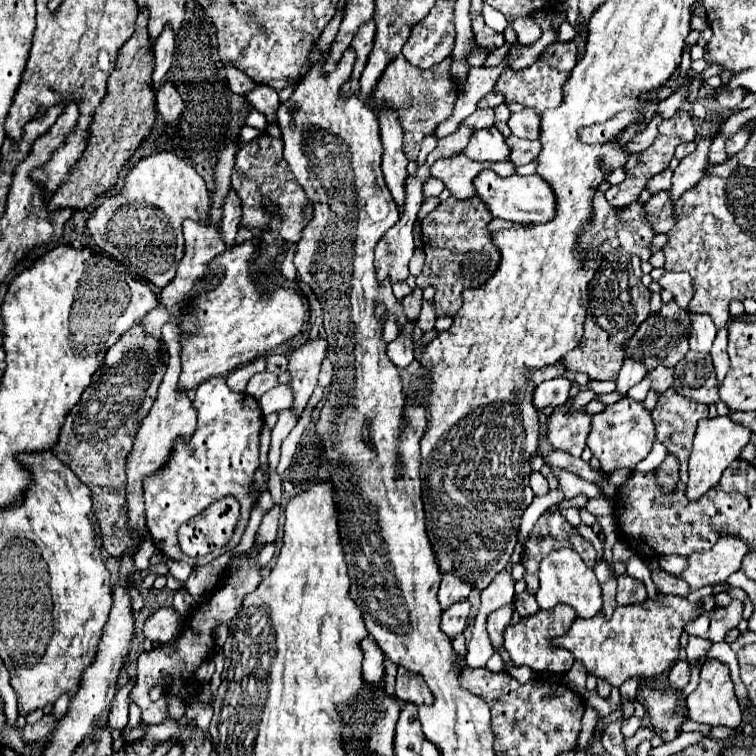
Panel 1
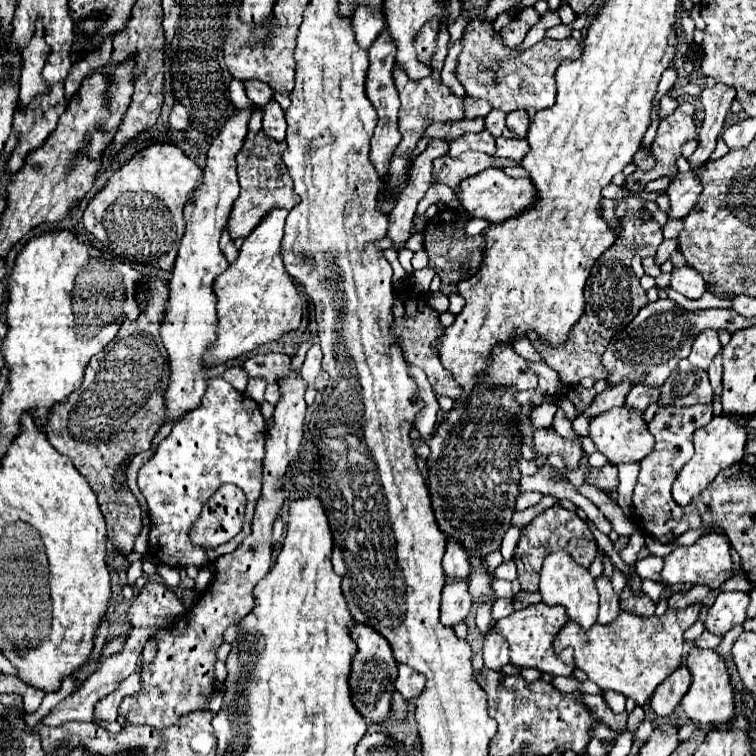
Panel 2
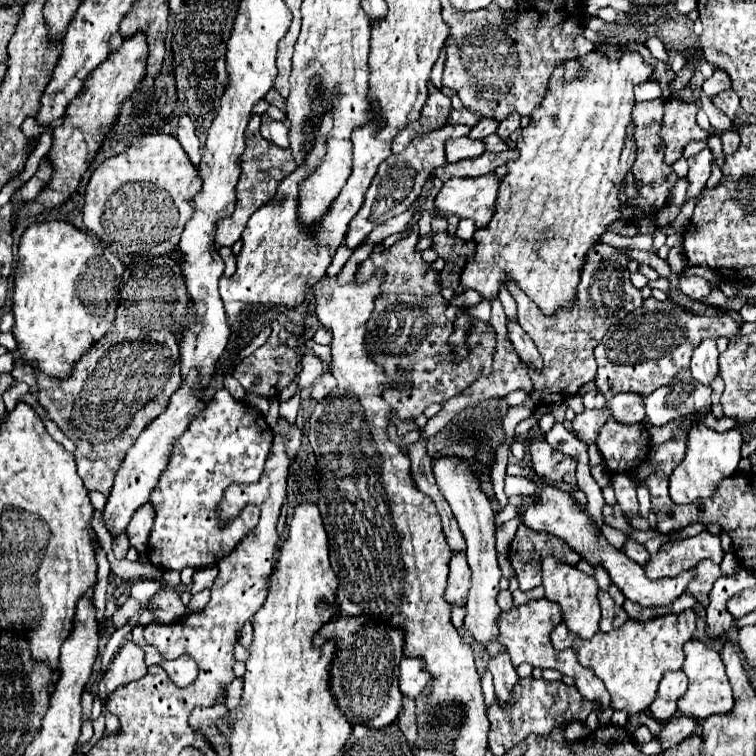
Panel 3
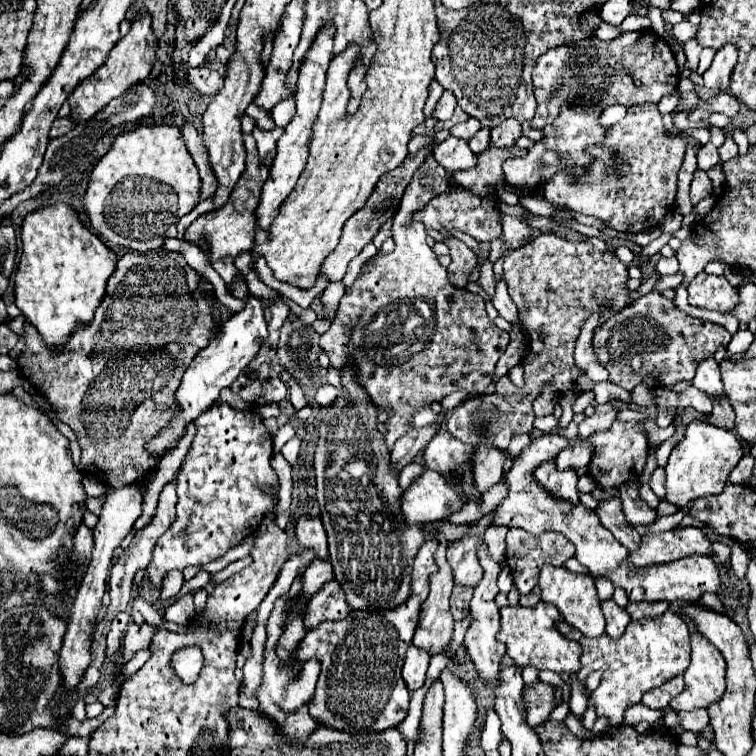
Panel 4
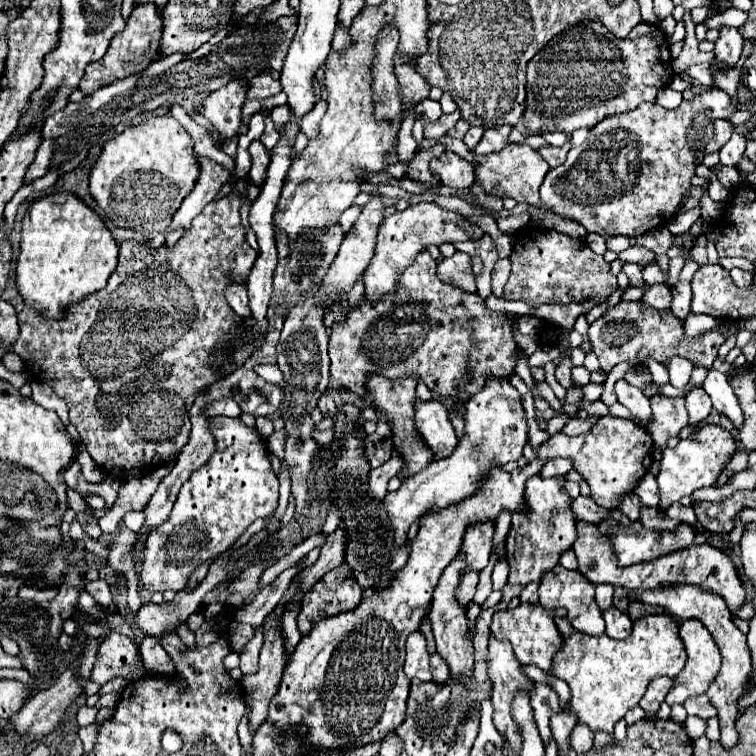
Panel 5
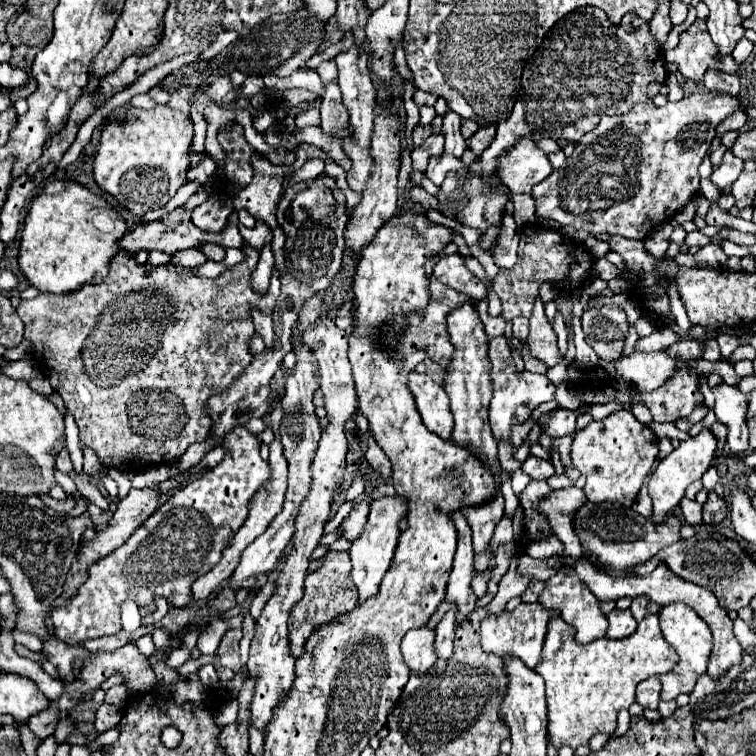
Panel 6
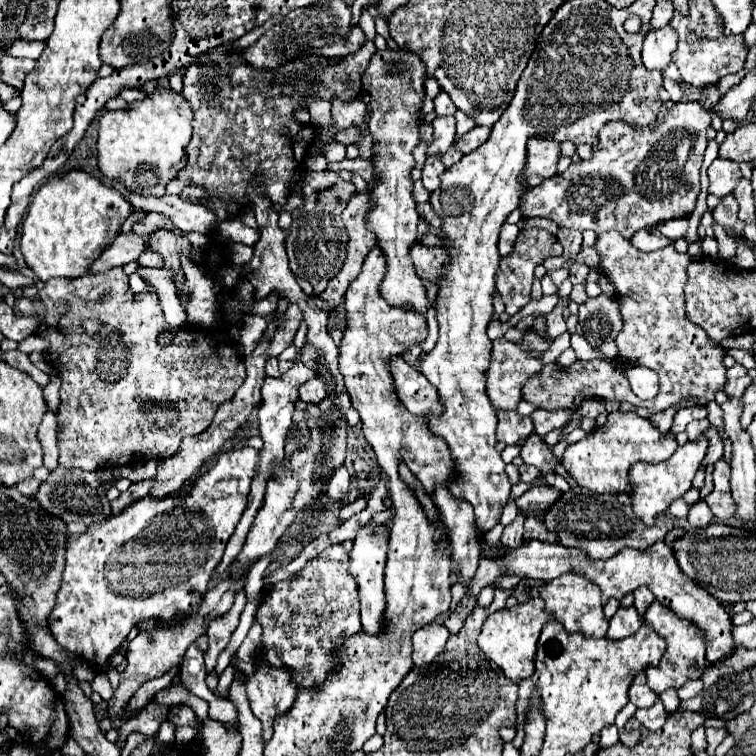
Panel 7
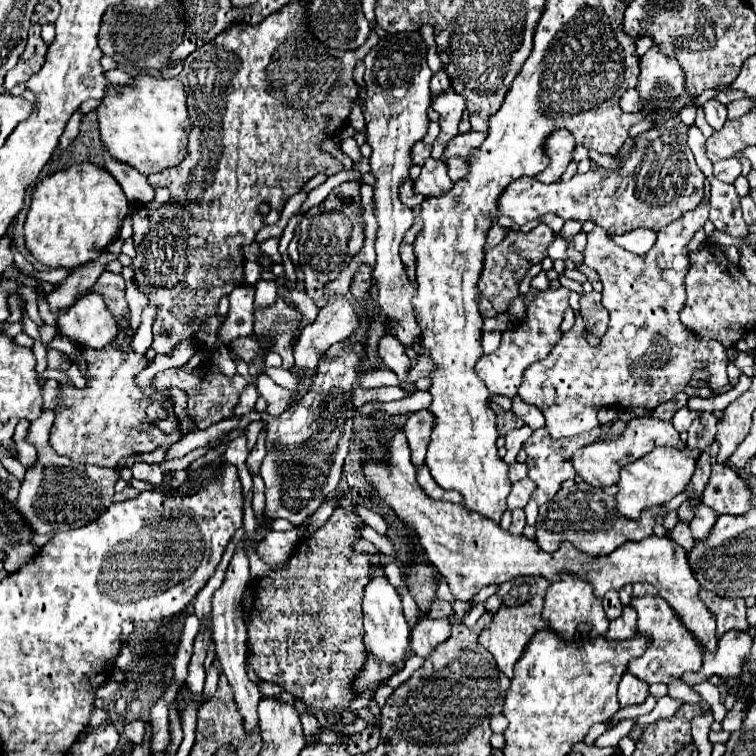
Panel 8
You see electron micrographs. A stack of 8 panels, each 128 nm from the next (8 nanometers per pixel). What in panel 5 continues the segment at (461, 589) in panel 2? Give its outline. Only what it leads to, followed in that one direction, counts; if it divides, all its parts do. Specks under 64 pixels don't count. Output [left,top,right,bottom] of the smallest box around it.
[460,520,494,572]

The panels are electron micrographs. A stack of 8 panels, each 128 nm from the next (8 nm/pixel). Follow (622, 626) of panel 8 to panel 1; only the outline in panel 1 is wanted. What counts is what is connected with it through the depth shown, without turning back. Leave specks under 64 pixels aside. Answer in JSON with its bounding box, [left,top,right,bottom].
[594,560,616,618]

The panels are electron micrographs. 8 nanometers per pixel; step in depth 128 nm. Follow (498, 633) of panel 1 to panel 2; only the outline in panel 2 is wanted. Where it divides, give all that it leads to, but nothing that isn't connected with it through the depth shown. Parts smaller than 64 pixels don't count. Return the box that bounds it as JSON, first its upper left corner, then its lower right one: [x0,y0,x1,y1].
[484,632,510,672]

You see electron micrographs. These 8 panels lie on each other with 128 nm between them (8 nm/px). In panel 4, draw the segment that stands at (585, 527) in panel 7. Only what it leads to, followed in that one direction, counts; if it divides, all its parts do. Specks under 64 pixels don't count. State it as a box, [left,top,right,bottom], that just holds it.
[628,526,712,566]

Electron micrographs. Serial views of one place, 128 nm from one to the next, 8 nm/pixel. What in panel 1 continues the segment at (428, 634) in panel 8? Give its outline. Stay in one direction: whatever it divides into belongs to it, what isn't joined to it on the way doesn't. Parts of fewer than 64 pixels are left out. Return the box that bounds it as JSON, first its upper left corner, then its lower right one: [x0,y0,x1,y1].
[396,666,434,704]

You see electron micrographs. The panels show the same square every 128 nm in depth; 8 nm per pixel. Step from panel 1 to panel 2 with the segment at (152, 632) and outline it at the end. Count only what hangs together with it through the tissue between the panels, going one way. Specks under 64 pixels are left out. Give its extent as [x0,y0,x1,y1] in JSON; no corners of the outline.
[42,628,156,726]

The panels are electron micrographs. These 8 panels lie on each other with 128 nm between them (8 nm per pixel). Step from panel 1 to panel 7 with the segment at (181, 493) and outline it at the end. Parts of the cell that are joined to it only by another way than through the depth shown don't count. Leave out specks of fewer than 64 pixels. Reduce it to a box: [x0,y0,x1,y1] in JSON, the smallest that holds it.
[48,448,258,665]

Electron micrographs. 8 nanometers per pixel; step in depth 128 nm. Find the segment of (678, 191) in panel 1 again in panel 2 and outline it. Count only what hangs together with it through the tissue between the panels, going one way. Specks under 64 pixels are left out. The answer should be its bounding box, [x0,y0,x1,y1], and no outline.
[688,82,734,168]

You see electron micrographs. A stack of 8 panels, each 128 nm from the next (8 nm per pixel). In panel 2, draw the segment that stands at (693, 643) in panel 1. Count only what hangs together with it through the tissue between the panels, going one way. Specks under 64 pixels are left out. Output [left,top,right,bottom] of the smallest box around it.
[696,630,722,650]

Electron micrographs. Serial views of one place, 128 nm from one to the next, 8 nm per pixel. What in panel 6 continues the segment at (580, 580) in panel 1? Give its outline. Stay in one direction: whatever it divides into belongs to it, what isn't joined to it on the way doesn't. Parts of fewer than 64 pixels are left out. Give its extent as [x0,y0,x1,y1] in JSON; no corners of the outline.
[538,570,606,644]

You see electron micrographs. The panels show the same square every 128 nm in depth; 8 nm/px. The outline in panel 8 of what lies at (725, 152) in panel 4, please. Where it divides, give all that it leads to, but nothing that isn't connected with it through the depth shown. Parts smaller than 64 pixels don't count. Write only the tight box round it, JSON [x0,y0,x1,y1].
[714,158,740,184]

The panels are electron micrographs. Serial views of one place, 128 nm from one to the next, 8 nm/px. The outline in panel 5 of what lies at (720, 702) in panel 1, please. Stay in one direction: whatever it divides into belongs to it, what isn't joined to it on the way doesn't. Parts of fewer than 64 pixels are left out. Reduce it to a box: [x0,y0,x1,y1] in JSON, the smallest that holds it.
[666,618,720,706]

